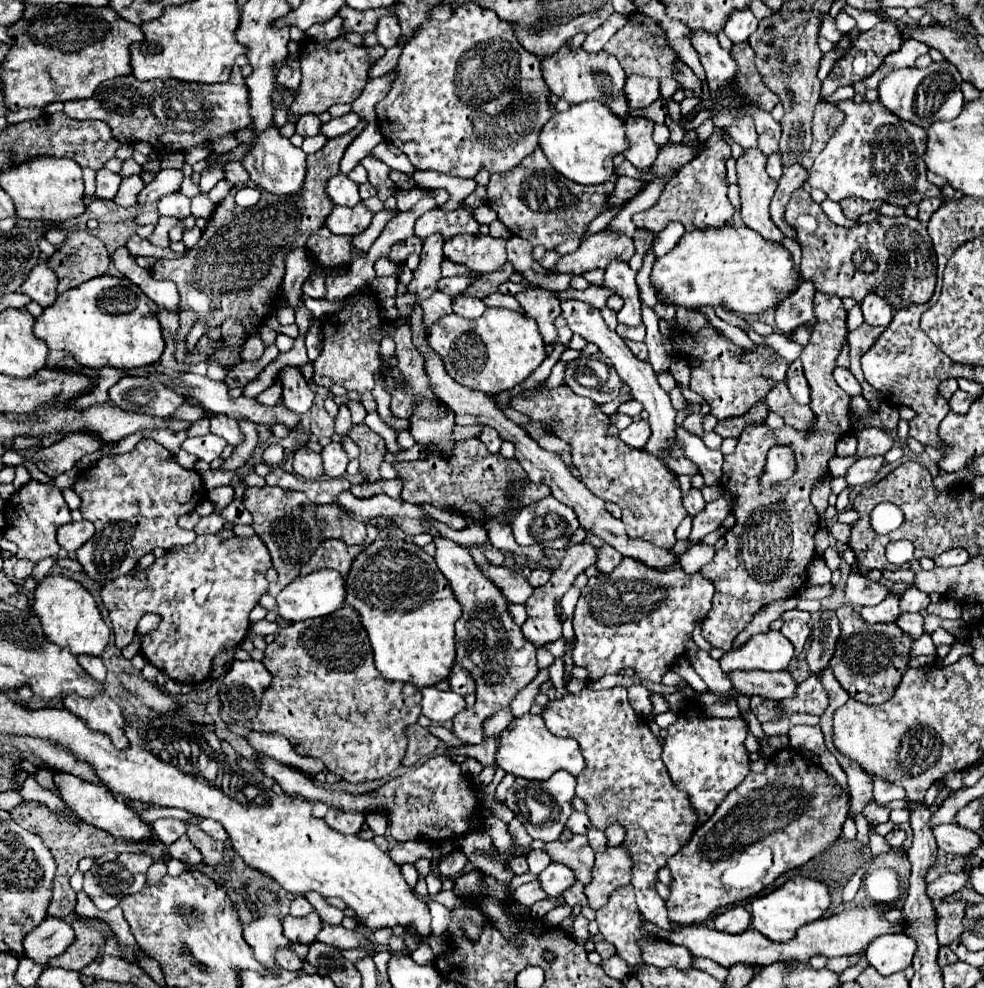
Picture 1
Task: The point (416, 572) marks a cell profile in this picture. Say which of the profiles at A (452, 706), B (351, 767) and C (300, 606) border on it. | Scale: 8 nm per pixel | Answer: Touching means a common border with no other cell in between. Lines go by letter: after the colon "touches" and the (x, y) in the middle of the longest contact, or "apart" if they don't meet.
A: touches (428, 686)
B: touches (372, 651)
C: touches (345, 590)

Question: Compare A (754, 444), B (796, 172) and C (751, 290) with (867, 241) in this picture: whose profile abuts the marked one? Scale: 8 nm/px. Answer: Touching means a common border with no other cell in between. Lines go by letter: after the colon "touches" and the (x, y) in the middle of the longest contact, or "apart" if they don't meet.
A: touches (828, 294)
B: touches (784, 214)
C: touches (800, 273)

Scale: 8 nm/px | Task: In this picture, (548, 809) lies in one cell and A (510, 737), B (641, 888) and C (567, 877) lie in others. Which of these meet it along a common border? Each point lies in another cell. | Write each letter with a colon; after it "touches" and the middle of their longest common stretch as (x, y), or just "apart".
A: touches (548, 777)
B: touches (575, 786)
C: apart

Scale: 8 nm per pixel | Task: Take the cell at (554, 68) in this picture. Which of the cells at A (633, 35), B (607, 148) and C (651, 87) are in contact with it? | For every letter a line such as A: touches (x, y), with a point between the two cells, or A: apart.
A: touches (617, 61)
B: touches (602, 104)
C: touches (624, 93)

